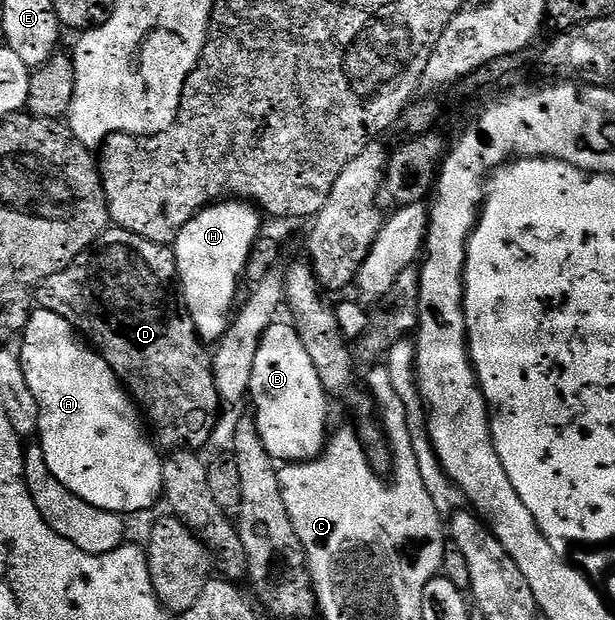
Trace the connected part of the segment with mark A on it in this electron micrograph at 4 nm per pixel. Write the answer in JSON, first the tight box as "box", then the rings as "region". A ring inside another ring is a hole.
{"box":[19,307,163,514],"region":[[[34,307],[19,337],[20,344],[23,374],[37,403],[35,436],[43,450],[43,458],[47,458],[51,474],[55,474],[71,494],[83,498],[83,502],[91,502],[91,506],[99,506],[99,510],[118,514],[145,512],[156,500],[160,501],[163,496],[162,453],[155,447],[136,403],[104,358],[83,343],[67,318],[59,318],[59,314],[51,314],[51,310],[46,308]]]}

